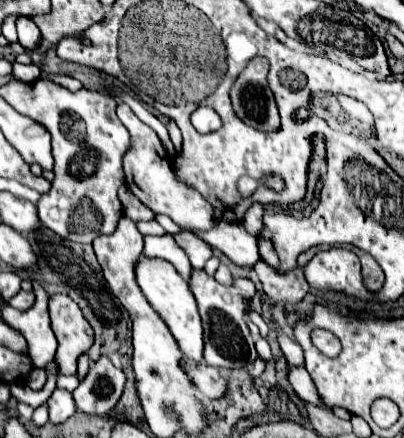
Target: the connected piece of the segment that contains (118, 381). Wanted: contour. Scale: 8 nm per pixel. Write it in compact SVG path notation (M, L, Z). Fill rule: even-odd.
M101 356L97 362L93 362L83 382L73 390L73 398L81 412L107 414L121 398L123 386L123 370L115 368L107 356Z

